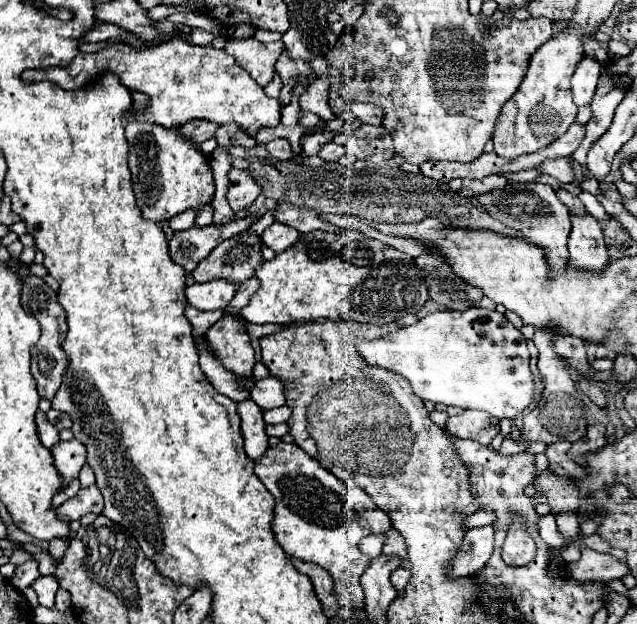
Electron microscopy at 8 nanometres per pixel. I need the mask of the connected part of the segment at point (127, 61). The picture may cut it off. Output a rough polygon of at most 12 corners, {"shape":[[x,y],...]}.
{"shape":[[172,38],[26,70],[78,90],[112,70],[142,120],[278,126],[282,102],[222,48]]}

